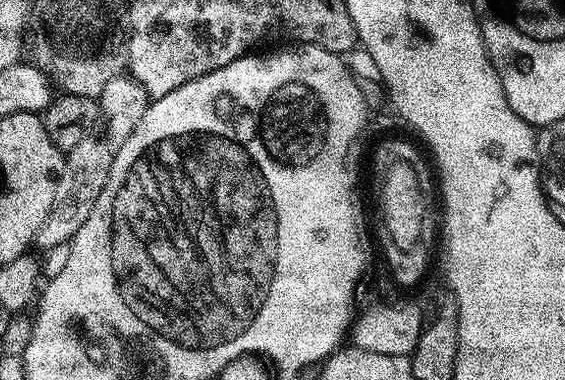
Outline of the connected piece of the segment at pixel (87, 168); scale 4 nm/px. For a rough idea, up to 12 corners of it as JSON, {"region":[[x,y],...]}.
{"region":[[131,75],[106,82],[104,136],[66,153],[34,241],[63,249],[90,218],[116,151],[150,97]]}

